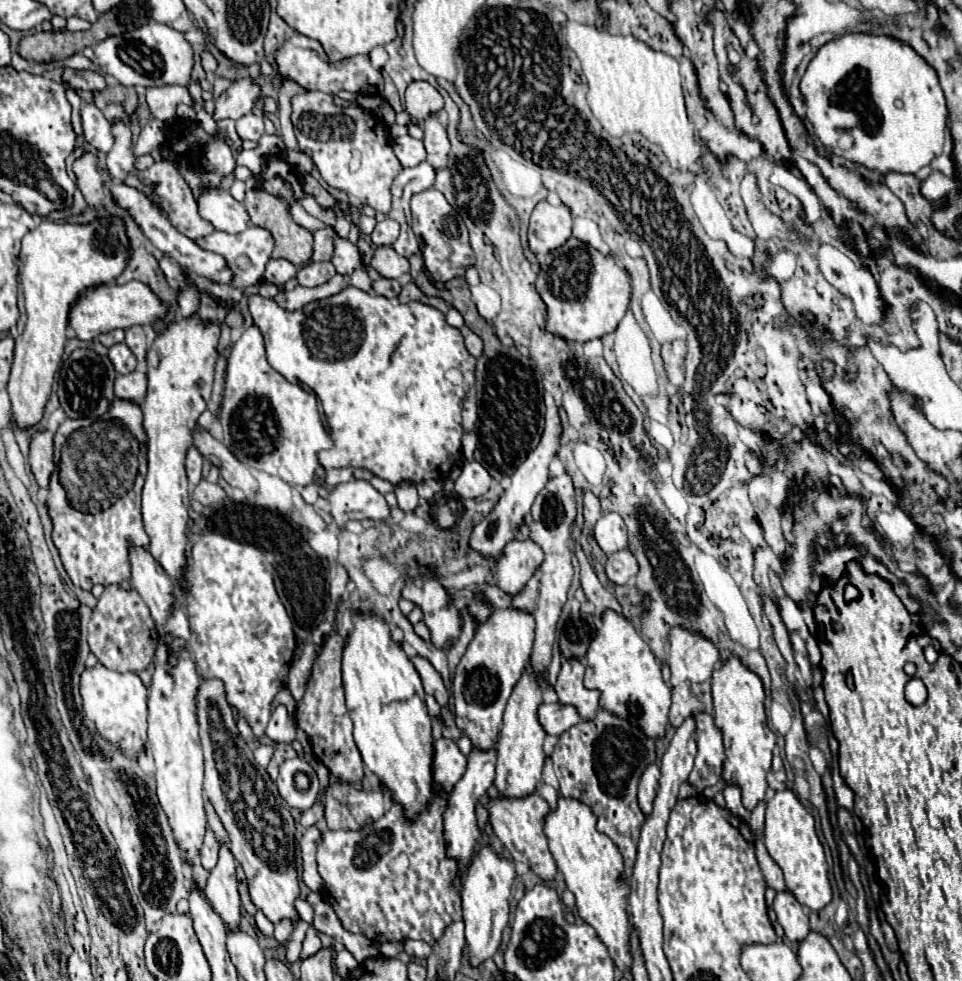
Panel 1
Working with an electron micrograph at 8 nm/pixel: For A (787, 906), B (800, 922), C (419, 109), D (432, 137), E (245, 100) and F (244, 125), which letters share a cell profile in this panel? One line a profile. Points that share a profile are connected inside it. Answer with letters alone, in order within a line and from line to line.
A B
C
D
E
F

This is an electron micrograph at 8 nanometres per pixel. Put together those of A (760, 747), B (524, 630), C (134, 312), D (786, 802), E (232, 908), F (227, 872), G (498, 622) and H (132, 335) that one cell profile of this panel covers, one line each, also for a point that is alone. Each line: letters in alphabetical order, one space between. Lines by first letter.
A
B G
C
D
E F
H

